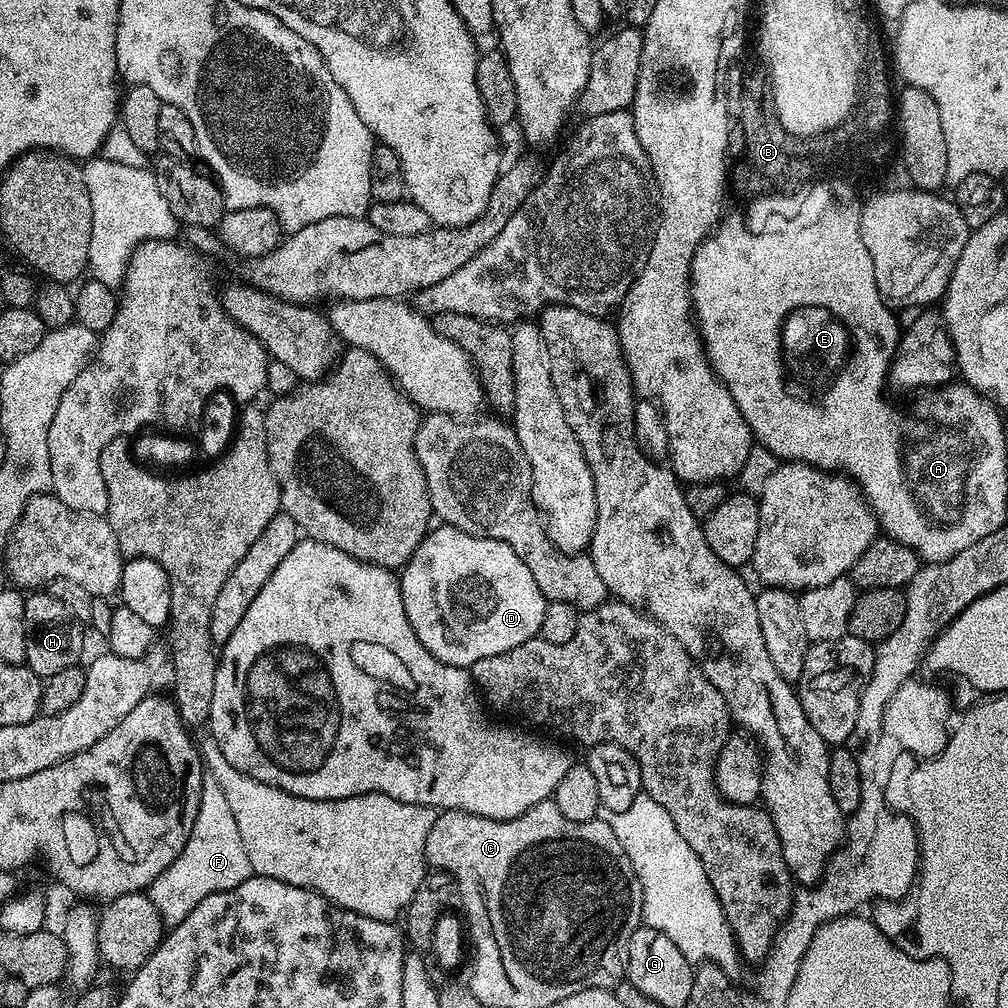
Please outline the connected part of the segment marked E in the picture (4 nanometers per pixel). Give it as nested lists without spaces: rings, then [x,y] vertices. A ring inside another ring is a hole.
[[[792,304],[792,308],[780,316],[780,324],[776,324],[776,364],[780,364],[780,389],[784,396],[793,396],[800,404],[824,404],[824,400],[836,392],[836,384],[844,380],[844,372],[852,368],[852,360],[856,360],[856,332],[852,332],[852,324],[848,324],[840,312],[832,312],[828,304]]]

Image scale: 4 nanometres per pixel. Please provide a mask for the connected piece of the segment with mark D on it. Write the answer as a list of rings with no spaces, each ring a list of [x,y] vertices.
[[[433,527],[423,542],[399,573],[402,606],[418,642],[434,654],[436,660],[446,662],[455,668],[471,669],[474,662],[482,658],[494,658],[494,654],[506,654],[522,642],[530,642],[540,635],[543,614],[549,601],[544,599],[534,574],[526,567],[526,562],[506,546],[501,540],[478,538],[457,528]]]

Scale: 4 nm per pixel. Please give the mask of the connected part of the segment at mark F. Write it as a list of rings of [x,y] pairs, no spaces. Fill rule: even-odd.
[[[205,775],[198,818],[194,818],[194,830],[190,830],[190,838],[186,838],[182,854],[178,854],[178,858],[174,858],[174,862],[170,862],[170,866],[166,866],[166,870],[154,878],[154,882],[146,889],[146,895],[150,902],[154,902],[165,929],[171,930],[186,922],[186,914],[190,914],[190,910],[194,910],[202,898],[234,890],[234,886],[242,886],[242,882],[253,875],[250,858],[246,858],[246,846],[242,846],[242,834],[238,834],[238,825],[226,793],[212,776]]]

